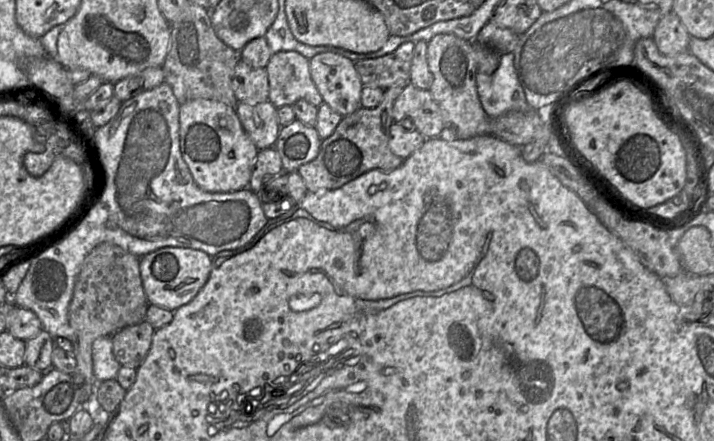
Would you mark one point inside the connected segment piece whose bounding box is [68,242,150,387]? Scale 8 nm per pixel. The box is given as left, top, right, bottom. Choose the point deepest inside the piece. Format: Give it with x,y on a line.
108,296

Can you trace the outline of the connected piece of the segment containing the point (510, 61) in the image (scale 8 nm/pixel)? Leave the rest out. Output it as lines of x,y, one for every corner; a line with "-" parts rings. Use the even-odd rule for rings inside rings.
514,54
499,55
499,66
492,74
476,75
479,100
489,117
530,108
514,67

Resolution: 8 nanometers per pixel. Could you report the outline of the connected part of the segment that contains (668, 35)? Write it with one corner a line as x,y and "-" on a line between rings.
673,11
658,22
653,33
653,40
659,52
665,56
689,52
690,38
691,35

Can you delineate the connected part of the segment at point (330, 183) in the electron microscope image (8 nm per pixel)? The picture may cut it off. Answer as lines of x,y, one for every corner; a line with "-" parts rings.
408,83
394,84
385,89
383,98
376,107
361,106
352,114
343,117
335,131
321,141
316,158
301,165
296,171
303,178
308,192
334,190
369,170
391,171
403,163
404,159
390,150
388,140
390,126
394,123
393,103
406,84

